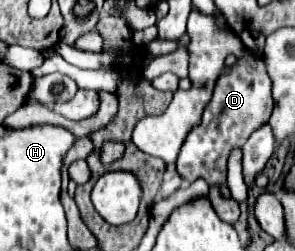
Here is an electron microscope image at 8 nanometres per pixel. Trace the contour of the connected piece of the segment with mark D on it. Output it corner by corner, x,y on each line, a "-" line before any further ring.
244,50
244,54
236,60
234,66
226,66
220,74
212,102
206,106
202,120
187,135
176,160
178,174
186,182
194,182
196,178
206,178
208,184
218,184
222,194
228,198
226,188
226,160
232,148
242,146
256,126
264,124
272,114
272,94
270,94
270,76
266,72
266,64
260,56

